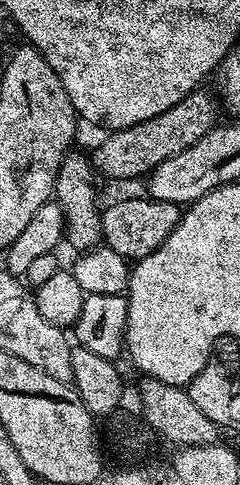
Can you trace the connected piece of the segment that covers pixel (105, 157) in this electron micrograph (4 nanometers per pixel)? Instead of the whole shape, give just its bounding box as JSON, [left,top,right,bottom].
[90,87,217,181]

